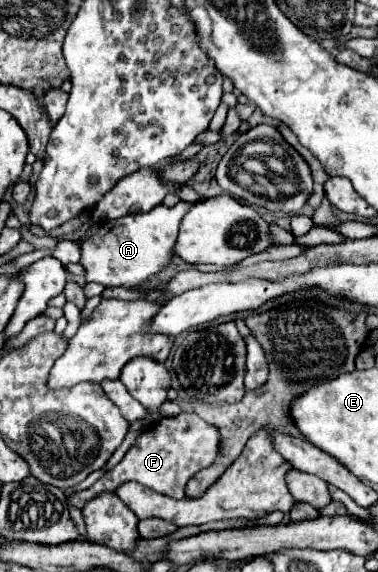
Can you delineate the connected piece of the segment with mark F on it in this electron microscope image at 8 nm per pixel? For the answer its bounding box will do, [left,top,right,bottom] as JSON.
[68,413,220,509]

